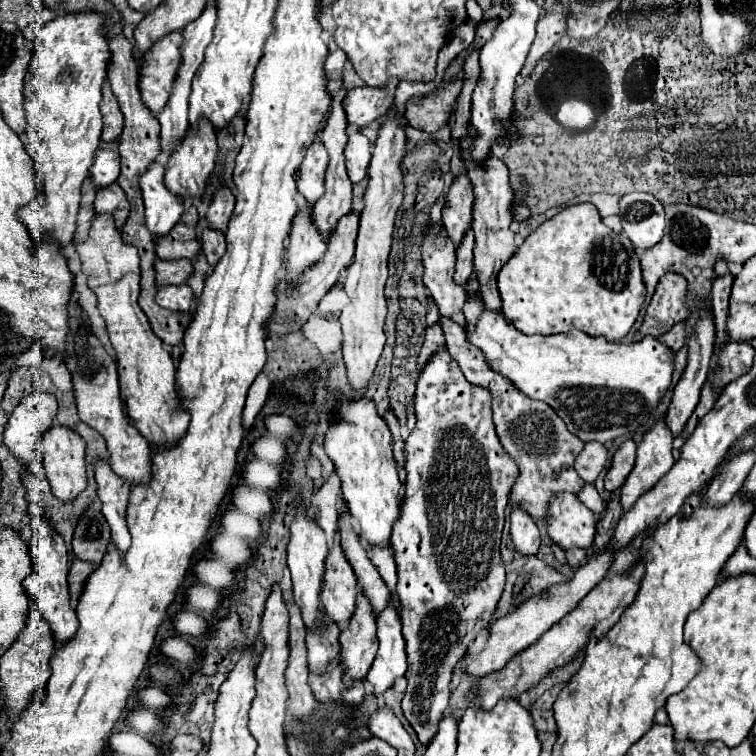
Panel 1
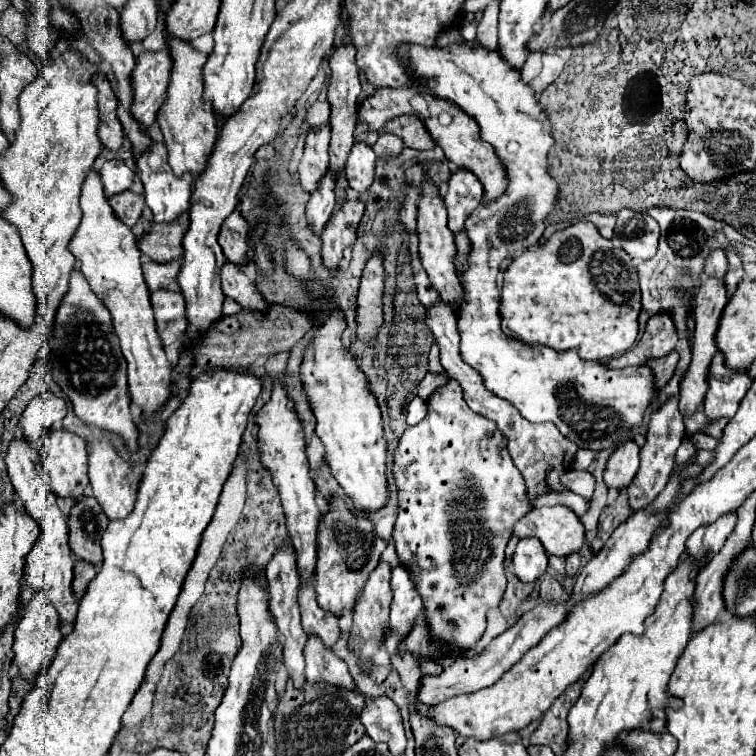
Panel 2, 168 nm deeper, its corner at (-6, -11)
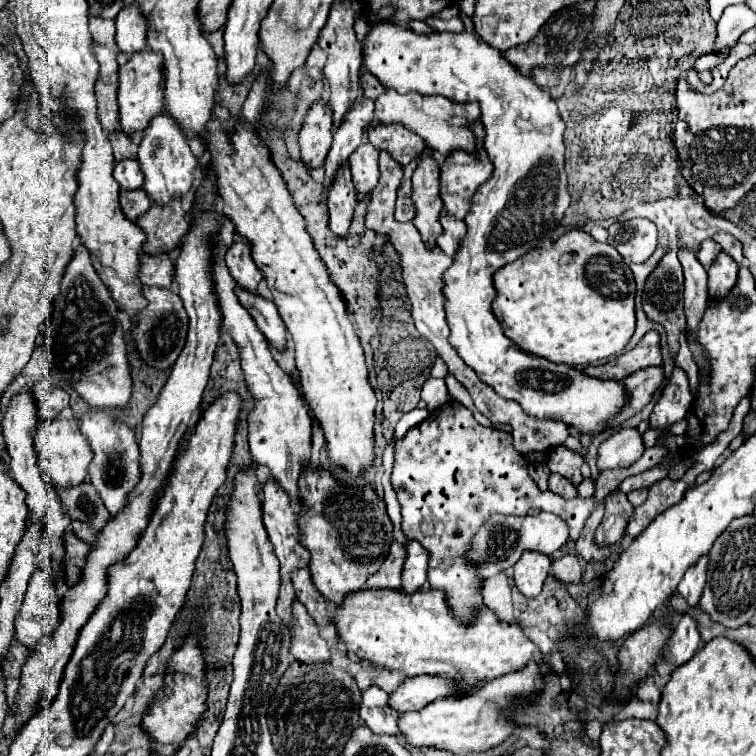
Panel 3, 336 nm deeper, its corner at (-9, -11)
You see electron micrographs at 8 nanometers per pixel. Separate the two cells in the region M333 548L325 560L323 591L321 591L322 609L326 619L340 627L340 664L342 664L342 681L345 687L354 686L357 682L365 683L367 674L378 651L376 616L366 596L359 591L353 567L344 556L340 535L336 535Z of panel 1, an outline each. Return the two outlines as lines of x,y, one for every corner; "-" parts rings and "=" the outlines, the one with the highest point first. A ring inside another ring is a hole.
340,535
335,536
332,547
325,560
320,599
326,619
342,628
355,612
359,587
353,567
344,556
=
358,591
351,620
340,629
340,664
345,687
365,683
378,651
376,616
366,596

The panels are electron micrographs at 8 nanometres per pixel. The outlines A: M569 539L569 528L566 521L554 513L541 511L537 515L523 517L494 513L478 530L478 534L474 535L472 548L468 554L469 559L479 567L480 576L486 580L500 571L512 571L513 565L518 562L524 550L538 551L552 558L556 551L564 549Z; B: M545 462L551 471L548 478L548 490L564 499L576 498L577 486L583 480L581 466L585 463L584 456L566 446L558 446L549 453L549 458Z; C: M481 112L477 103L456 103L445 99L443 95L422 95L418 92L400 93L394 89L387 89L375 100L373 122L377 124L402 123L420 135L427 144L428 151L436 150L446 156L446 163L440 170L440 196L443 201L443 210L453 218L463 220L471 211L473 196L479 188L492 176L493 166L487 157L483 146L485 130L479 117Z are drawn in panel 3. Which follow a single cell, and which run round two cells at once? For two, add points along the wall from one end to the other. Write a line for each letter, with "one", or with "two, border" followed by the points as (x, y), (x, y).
A: one
B: two, border (551, 472), (558, 472), (576, 486)
C: two, border (479, 120), (472, 128), (476, 140), (476, 154), (457, 149), (446, 156)

